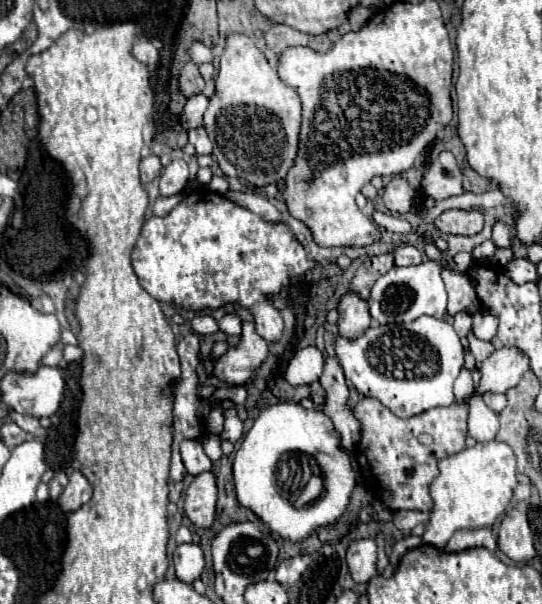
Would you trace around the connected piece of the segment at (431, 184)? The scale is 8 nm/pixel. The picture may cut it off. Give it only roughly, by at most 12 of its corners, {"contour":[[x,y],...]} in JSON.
{"contour":[[442,151],[422,173],[420,185],[432,199],[462,195],[462,171]]}

